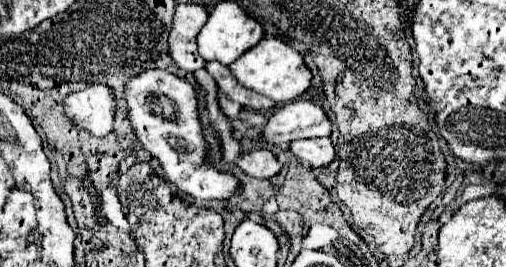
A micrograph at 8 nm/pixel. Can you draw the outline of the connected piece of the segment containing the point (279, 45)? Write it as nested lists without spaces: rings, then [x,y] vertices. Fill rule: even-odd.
[[[264,37],[256,47],[252,47],[238,61],[234,61],[230,65],[230,69],[244,87],[274,99],[278,105],[294,101],[304,91],[308,91],[312,85],[312,73],[306,67],[302,55],[294,47],[284,43],[282,39],[266,39]]]

